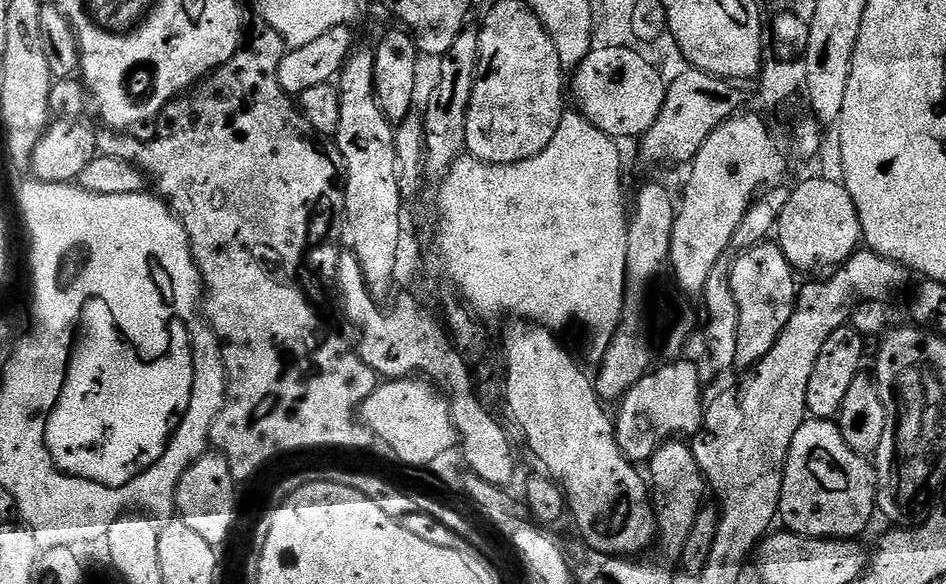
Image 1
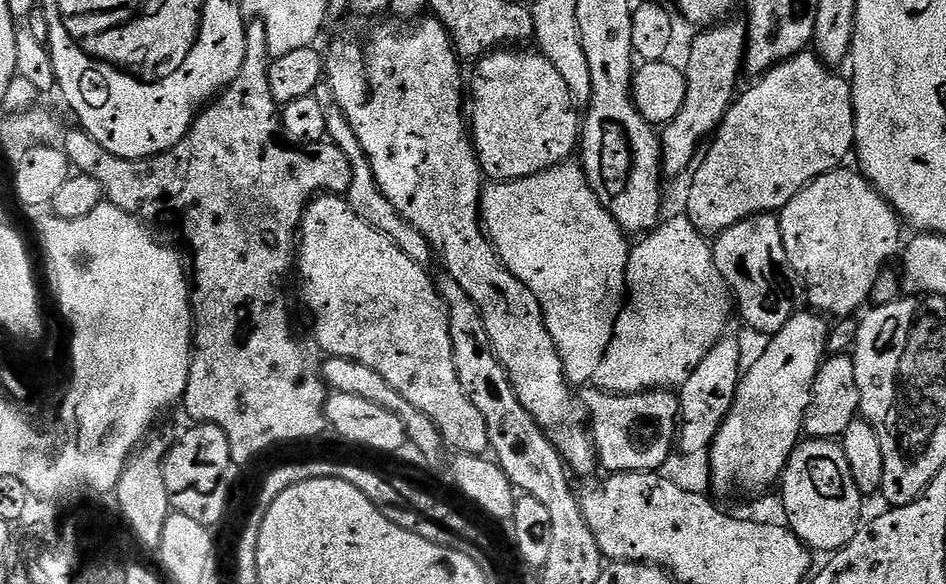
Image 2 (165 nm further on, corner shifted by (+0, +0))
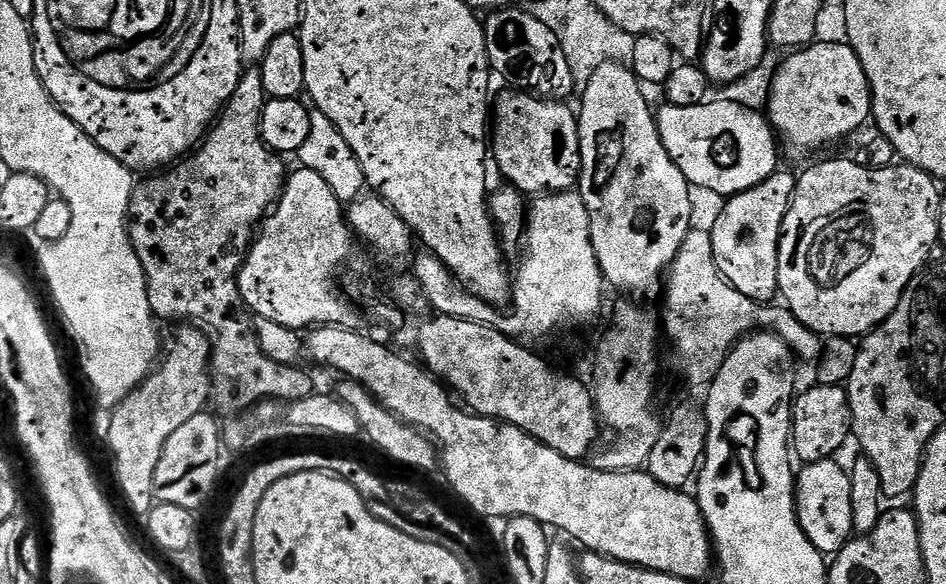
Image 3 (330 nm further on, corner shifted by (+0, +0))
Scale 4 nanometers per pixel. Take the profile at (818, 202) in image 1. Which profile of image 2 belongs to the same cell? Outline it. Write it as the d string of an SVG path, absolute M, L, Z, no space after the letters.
M844 171L827 172L825 176L807 184L778 216L782 242L785 244L790 266L796 272L797 281L812 291L811 307L832 318L851 317L859 313L869 303L868 295L871 294L884 263L902 248L902 221L884 195L859 171Z

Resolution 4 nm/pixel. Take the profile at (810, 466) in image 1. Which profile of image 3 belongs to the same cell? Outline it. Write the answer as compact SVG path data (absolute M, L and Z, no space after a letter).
M831 459L804 464L794 480L798 522L806 538L810 538L810 542L814 542L814 546L825 554L842 551L854 536L850 510L850 478L847 471L843 467L840 469L836 463L835 459Z

